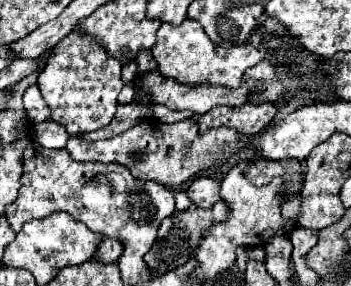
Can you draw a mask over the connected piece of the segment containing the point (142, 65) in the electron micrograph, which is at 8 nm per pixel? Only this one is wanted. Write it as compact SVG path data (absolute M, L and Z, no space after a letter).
M141 51L141 55L137 55L135 61L137 61L137 65L139 65L139 75L145 73L145 71L153 71L153 69L157 69L157 63L155 63L151 51Z

